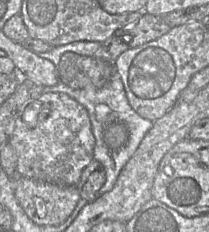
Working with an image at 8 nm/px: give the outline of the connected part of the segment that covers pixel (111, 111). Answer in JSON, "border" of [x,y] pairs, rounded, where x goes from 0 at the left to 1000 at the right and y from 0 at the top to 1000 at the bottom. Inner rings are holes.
{"border":[[[555,306],[488,379],[344,384],[282,349],[258,371],[211,375],[211,405],[230,397],[311,401],[416,474],[455,595],[450,685],[478,698],[507,737],[507,784],[474,819],[474,845],[531,823],[584,728],[732,543],[732,526],[679,509],[622,457],[579,332]]]}

